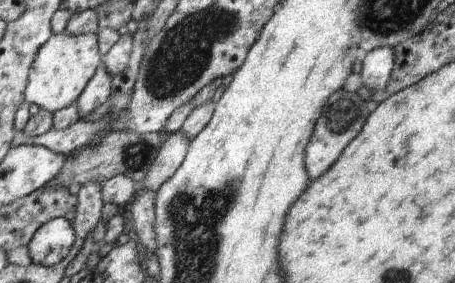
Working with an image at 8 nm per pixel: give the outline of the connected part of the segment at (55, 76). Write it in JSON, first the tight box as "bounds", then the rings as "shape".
{"bounds":[24,32,102,114],"shape":[[[64,32],[53,33],[50,39],[42,44],[32,62],[24,99],[28,104],[36,103],[43,110],[55,114],[75,103],[102,63],[97,33],[88,32],[76,35]]]}

